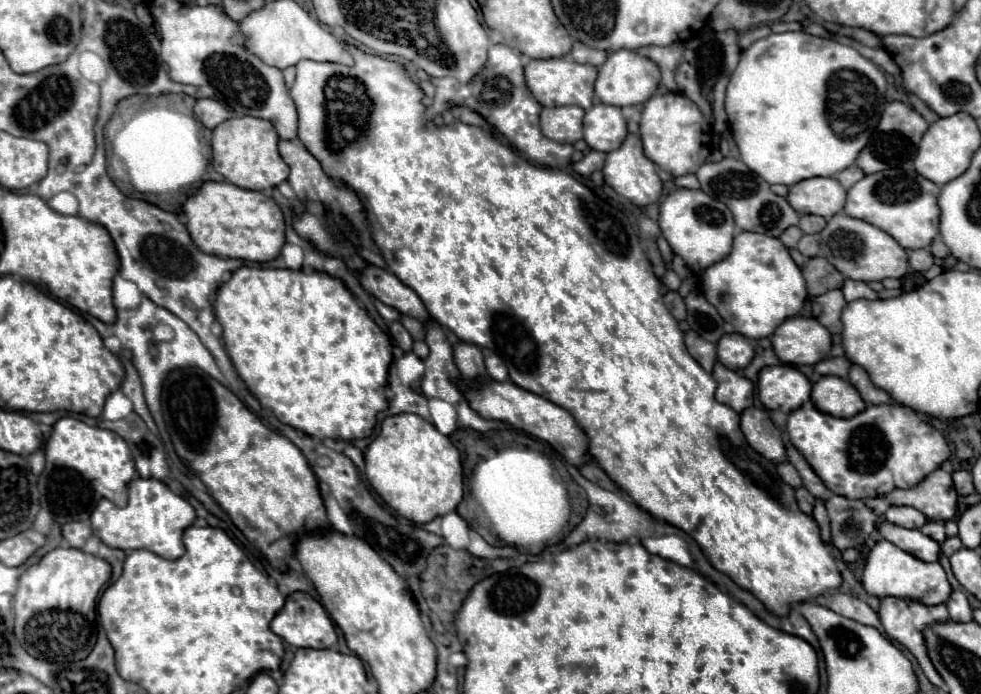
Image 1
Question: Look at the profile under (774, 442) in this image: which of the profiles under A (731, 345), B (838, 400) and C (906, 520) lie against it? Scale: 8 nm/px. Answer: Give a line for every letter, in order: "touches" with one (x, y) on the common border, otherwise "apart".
A: apart
B: apart
C: apart

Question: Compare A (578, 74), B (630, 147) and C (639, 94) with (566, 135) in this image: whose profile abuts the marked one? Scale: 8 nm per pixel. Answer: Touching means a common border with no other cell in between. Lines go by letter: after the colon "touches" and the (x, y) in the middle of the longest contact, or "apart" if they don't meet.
A: touches (566, 104)
B: apart
C: apart

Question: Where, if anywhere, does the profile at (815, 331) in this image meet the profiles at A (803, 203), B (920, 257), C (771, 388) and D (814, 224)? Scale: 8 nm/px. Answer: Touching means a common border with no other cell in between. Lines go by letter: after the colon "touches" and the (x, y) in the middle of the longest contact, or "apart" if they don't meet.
A: apart
B: apart
C: touches (790, 364)
D: apart

